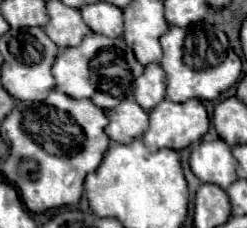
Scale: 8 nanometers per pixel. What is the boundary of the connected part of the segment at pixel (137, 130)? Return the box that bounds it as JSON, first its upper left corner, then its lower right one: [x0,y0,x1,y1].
[106,99,148,143]

